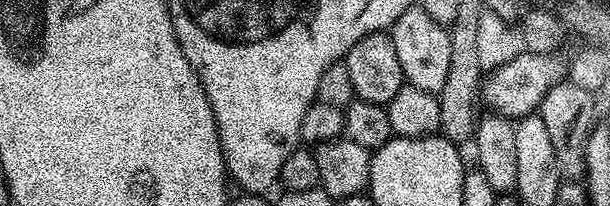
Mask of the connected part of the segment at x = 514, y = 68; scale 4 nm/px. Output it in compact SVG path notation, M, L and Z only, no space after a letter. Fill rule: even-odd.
M522 53L507 61L501 67L494 67L484 76L479 87L479 95L490 112L516 121L525 115L534 114L540 108L543 97L556 83L562 82L570 74L570 60L561 53L530 55Z

